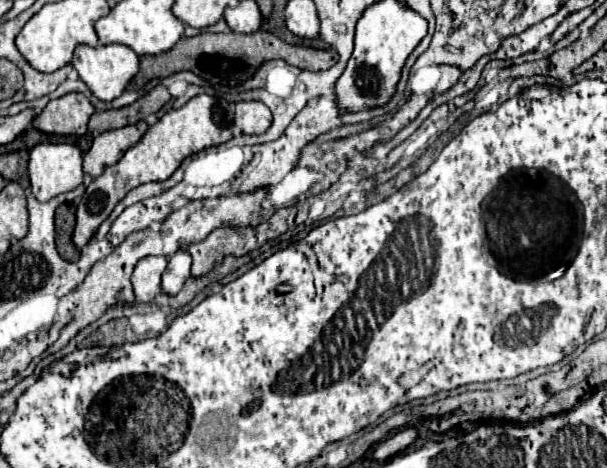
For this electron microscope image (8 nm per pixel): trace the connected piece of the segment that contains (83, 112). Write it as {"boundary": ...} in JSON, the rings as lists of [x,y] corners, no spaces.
{"boundary":[[[67,93],[49,101],[43,113],[33,119],[33,127],[43,133],[85,135],[93,111],[91,101],[83,93]]]}

